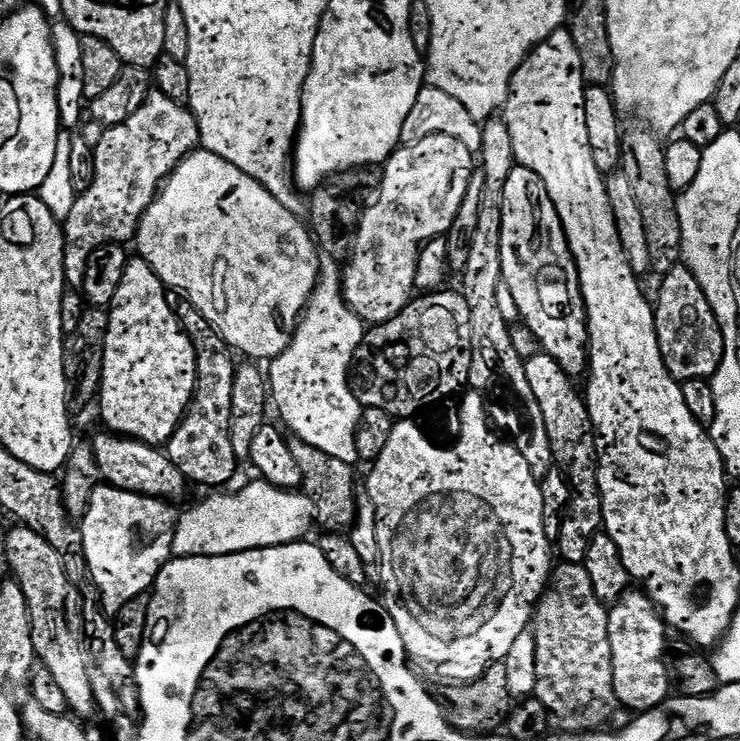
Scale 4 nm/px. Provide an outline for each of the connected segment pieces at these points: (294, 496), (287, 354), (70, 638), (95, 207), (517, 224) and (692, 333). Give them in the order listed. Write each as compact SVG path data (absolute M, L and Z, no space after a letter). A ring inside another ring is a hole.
M259 478L253 481L241 492L208 494L201 504L194 505L189 512L181 511L176 522L173 557L225 556L303 541L307 537L304 535L314 528L316 511L310 498L300 490L275 488Z
M321 255L316 289L296 326L290 346L271 361L266 372L270 400L284 419L283 427L295 439L314 446L314 450L322 450L322 454L330 454L330 458L339 458L350 465L358 461L356 431L362 411L352 392L350 373L365 331L364 321L350 310L344 297L341 261Z
M16 526L4 540L4 556L8 559L9 570L12 571L11 579L20 587L22 594L26 594L37 661L43 668L50 670L54 683L62 689L69 713L88 722L92 715L97 715L98 709L86 670L83 598L80 590L72 586L66 578L62 558L43 532Z
M155 90L126 122L105 128L102 142L93 151L94 182L79 193L74 210L62 222L64 230L64 282L69 289L83 289L86 262L98 246L135 241L140 219L164 187L165 180L186 157L201 147L198 122L192 109Z
M515 168L506 181L506 190L502 190L502 274L520 311L523 327L532 333L543 355L554 358L568 376L583 377L588 371L588 316L584 313L584 301L580 299L578 270L558 210L554 210L554 202L550 202L542 178L529 168Z
M677 266L669 267L664 281L660 284L660 293L654 296L654 311L656 313L656 333L658 334L658 346L662 350L662 358L666 362L666 370L676 380L708 380L718 370L718 366L724 357L724 339L722 330L718 326L718 318L714 310L710 310L710 302L706 302L706 294L702 294L702 286L698 286L698 278L689 268Z

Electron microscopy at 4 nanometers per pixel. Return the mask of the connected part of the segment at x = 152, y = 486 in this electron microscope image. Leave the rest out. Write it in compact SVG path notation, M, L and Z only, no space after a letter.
M100 430L96 437L91 437L90 443L96 450L100 479L111 488L169 502L176 502L190 488L190 481L184 477L182 470L178 470L178 466L170 462L167 451L159 447L143 444L141 440L129 440L107 430Z

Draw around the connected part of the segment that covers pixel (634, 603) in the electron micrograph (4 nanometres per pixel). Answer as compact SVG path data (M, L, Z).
M629 590L624 593L624 596L618 601L618 603L611 605L608 608L608 629L610 630L610 654L612 655L612 665L614 666L614 694L616 695L617 705L621 709L629 708L632 714L639 714L641 712L649 712L652 708L657 708L659 704L663 704L665 700L670 696L670 664L666 659L660 660L664 656L664 632L666 633L666 621L663 616L660 615L660 610L652 599L649 598L648 593L643 590Z

